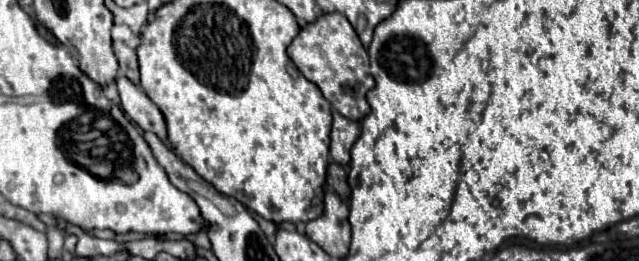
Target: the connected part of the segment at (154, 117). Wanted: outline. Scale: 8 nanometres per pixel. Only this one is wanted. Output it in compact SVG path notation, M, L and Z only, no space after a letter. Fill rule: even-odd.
M127 77L117 79L117 89L121 95L121 109L125 115L135 121L143 131L153 131L159 139L167 139L167 129L163 121L163 113L159 107Z

